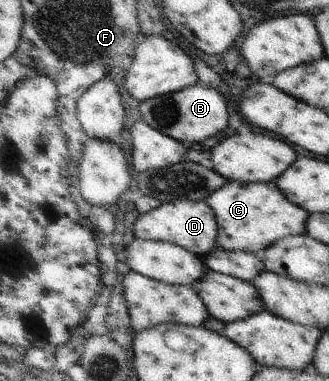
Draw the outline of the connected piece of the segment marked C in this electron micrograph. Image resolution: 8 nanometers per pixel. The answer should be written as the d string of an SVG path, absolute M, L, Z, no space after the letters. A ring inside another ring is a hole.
M227 181L219 190L205 198L215 214L217 223L216 246L227 251L245 251L260 255L277 240L289 235L306 234L307 212L301 206L289 202L288 198L271 183L244 183Z

